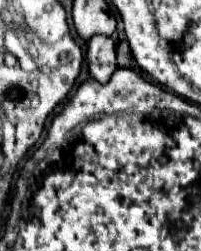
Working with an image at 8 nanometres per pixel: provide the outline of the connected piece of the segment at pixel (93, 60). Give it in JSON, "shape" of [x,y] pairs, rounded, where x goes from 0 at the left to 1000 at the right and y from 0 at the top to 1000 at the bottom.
{"shape":[[[473,139],[433,171],[433,267],[463,315],[493,331],[532,331],[562,283],[582,275],[572,235],[572,171],[552,147]]]}

